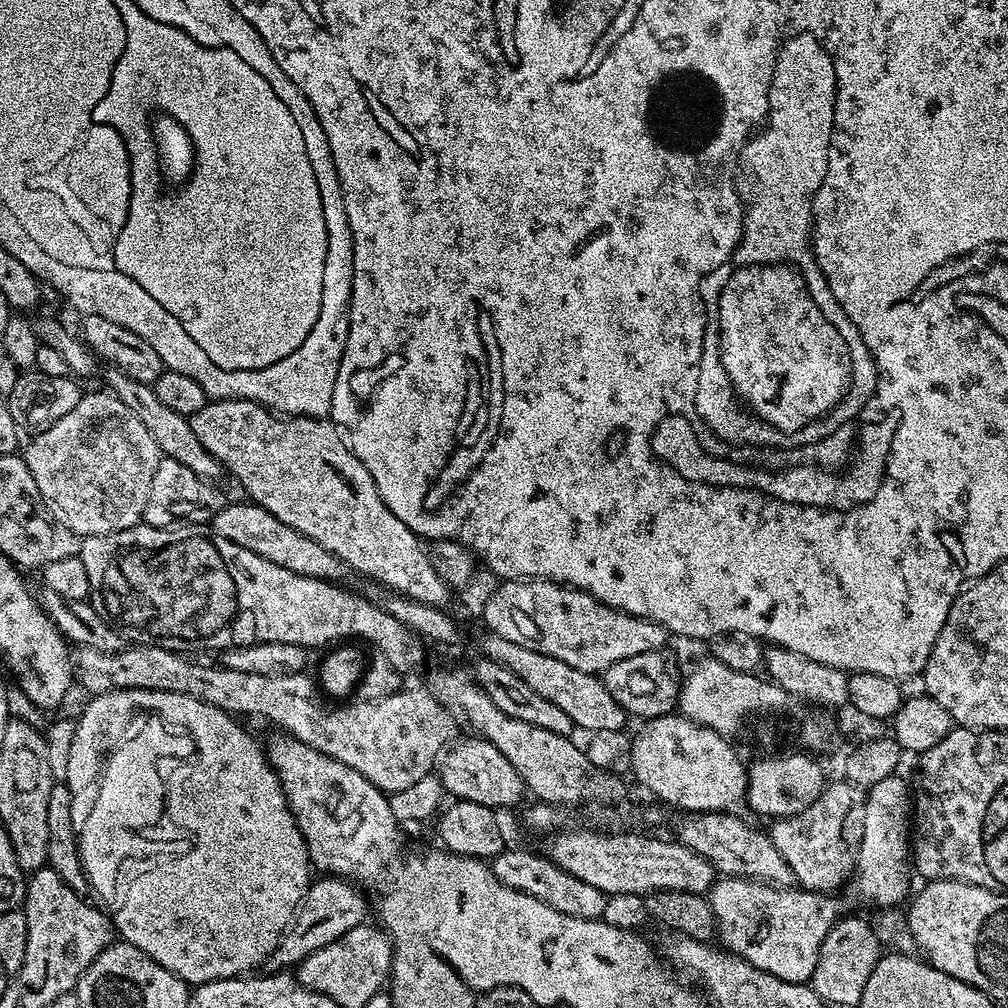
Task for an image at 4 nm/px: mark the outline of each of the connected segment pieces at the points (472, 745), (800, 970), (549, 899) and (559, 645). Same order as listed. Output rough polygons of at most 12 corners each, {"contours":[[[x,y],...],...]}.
{"contours":[[[488,740],[441,755],[445,793],[497,810],[523,796],[522,774]],[[741,876],[710,889],[719,943],[811,981],[832,894]],[[505,847],[494,876],[579,920],[601,919],[609,897],[547,855]],[[535,578],[497,583],[491,635],[604,673],[661,624]]]}

